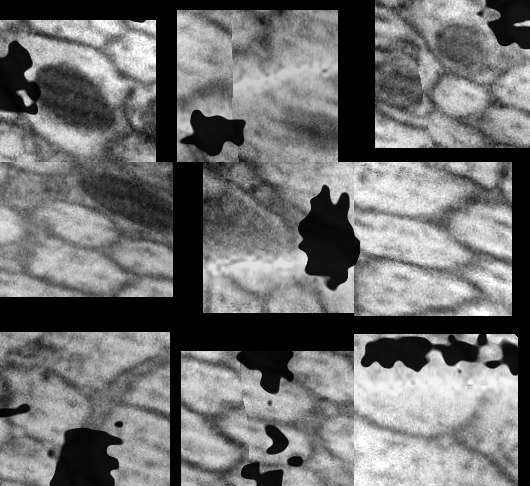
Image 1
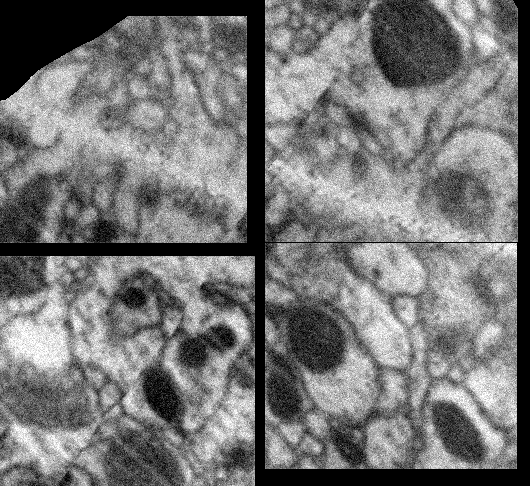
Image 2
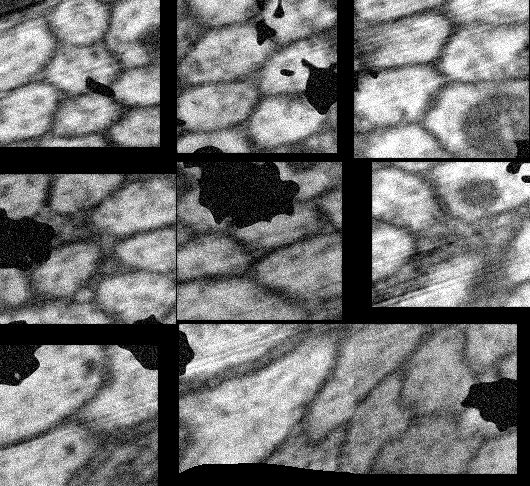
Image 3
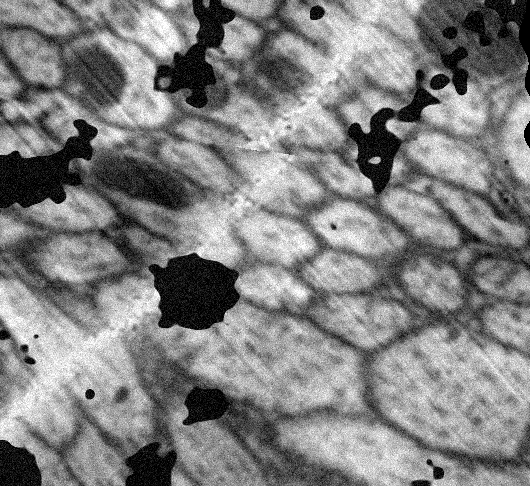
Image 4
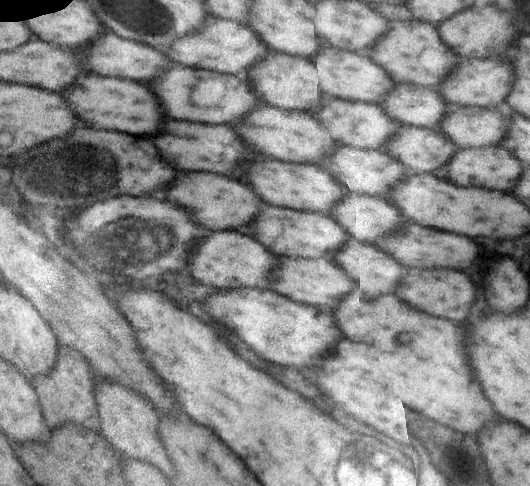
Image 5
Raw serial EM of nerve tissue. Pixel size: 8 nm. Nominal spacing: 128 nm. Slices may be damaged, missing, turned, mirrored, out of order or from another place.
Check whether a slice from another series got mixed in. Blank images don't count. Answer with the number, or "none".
2

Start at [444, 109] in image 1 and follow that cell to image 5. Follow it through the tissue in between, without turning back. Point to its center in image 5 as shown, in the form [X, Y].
[410, 105]

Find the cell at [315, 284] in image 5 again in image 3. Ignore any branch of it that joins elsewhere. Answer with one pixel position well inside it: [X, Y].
[267, 227]

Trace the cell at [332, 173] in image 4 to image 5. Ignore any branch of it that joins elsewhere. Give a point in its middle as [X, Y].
[422, 150]

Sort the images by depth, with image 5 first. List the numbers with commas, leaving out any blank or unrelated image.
5, 3, 4, 1

